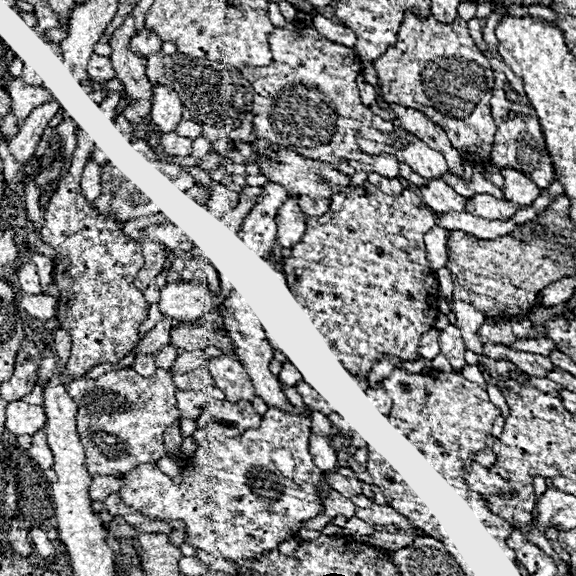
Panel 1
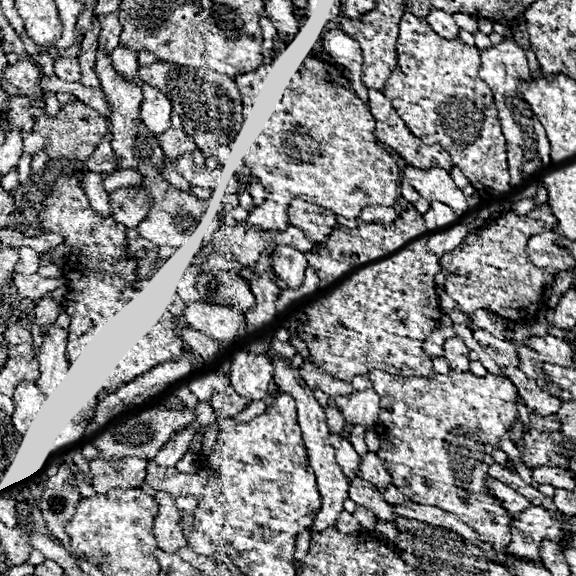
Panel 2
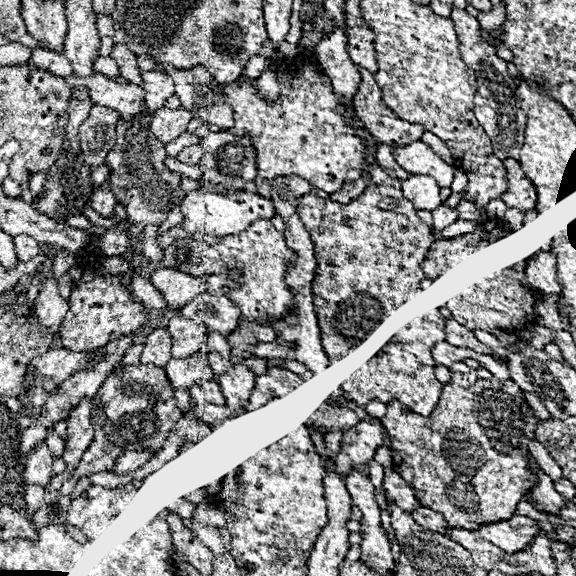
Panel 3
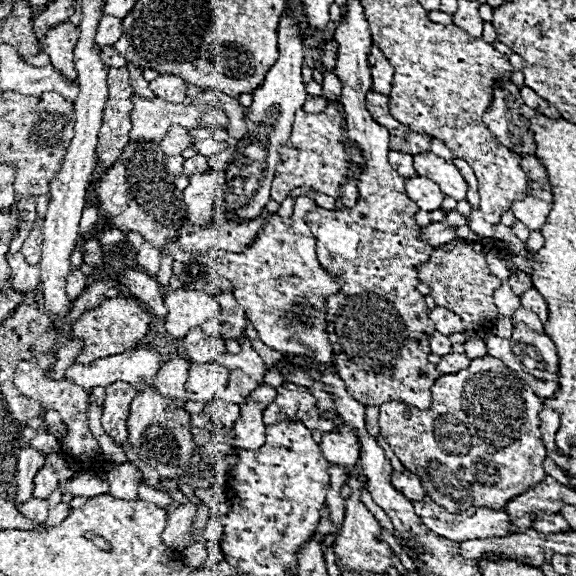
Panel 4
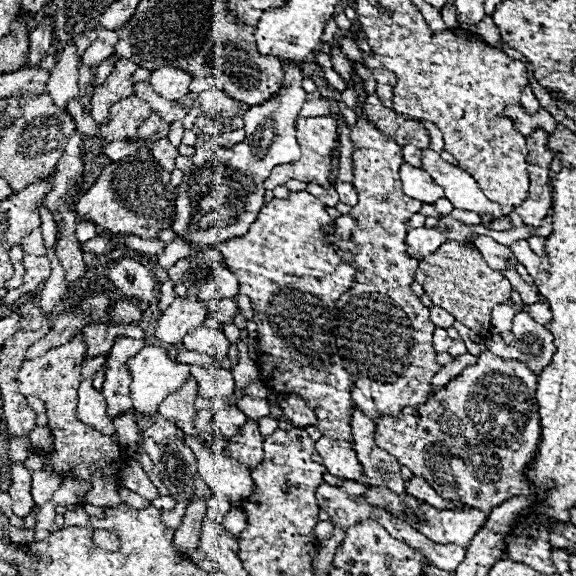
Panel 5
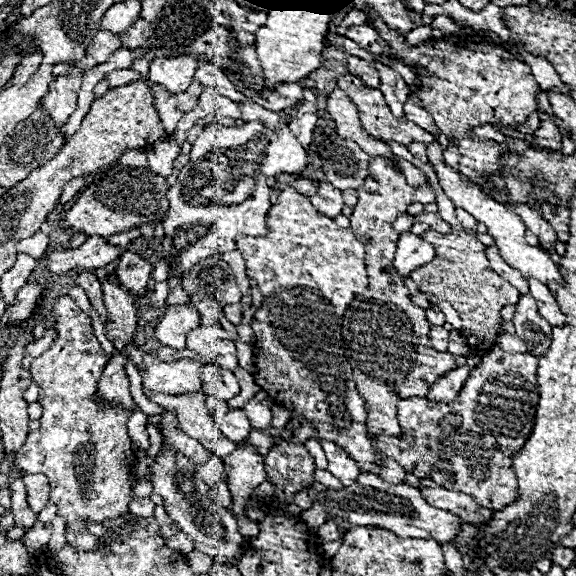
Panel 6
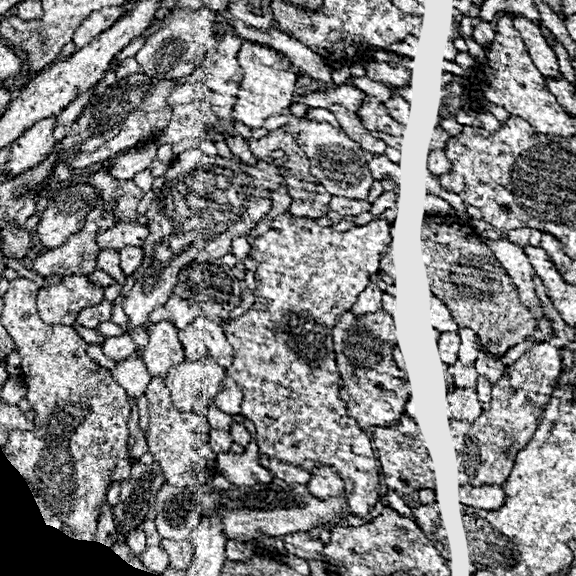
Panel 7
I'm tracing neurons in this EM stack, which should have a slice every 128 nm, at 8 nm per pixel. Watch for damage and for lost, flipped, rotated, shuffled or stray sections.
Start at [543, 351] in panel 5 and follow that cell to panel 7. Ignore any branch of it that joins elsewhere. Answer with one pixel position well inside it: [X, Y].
[514, 260]

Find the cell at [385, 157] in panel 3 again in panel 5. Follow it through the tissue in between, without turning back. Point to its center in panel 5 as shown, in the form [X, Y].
[412, 154]

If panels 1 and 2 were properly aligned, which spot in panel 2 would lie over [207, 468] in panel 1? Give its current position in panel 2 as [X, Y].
[217, 457]

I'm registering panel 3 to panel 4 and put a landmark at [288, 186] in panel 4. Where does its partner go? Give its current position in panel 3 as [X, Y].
[278, 174]

